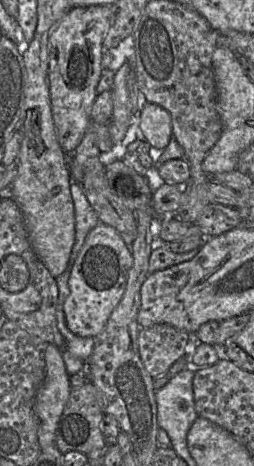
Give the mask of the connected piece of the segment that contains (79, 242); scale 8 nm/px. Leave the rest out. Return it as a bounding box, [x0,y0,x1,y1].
[70,181,100,265]

